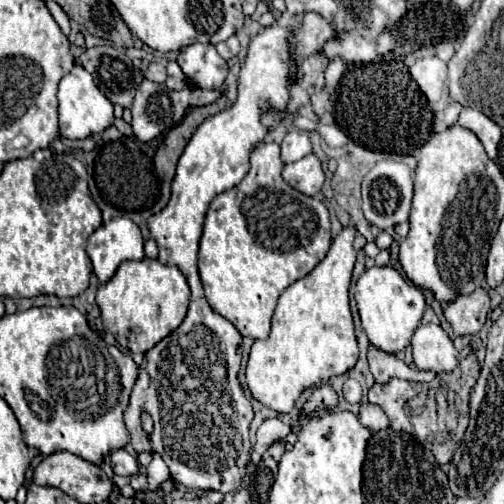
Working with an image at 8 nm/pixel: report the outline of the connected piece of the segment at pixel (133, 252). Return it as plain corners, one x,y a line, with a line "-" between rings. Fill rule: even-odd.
113,218
89,236
87,254
95,276
105,284
113,278
121,262
143,260
141,230
129,218

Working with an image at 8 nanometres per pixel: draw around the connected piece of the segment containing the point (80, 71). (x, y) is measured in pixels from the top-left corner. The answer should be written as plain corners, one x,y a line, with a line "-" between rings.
75,64
75,68
59,82
59,92
57,92
57,102
59,102
59,132
63,138
69,140
81,140
87,138
95,132
103,132
107,126
113,124
113,104
99,92
95,86
93,78
89,72
81,66

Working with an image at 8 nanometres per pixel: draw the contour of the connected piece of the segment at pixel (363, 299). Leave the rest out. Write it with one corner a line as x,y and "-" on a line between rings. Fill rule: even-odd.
373,266
365,270
357,280
355,300
369,342
377,348
385,348
385,352
397,354
409,344
427,308
421,290
417,286
411,286
393,266

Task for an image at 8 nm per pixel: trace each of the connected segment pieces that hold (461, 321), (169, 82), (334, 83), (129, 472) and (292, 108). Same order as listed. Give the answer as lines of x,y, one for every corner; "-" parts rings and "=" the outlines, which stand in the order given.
477,288
473,296
459,296
451,304
445,306
445,318
449,320
455,336
465,336
465,334
477,334
485,318
489,314
489,296
483,288
=
173,60
167,64
167,80
165,80
165,86
169,90
183,90
187,86
187,80
179,68
179,64
=
342,60
331,61
325,71
325,87
331,95
336,93
339,82
346,71
346,65
=
115,450
111,454
111,464
113,464
113,472
119,476
133,476
138,474
139,463
135,456
131,456
127,450
=
298,84
292,86
291,96
287,104
286,110
288,114
293,114
302,106
309,103
309,95

